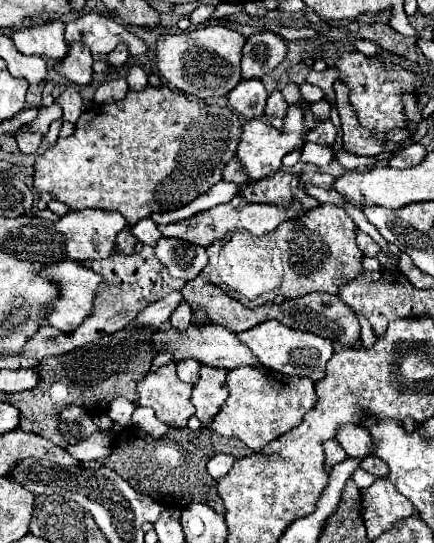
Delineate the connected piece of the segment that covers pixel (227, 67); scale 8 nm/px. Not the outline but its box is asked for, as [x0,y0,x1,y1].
[157,26,245,98]

